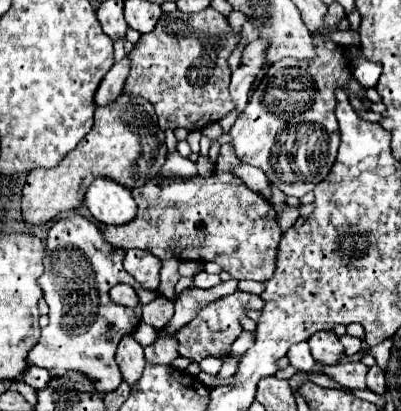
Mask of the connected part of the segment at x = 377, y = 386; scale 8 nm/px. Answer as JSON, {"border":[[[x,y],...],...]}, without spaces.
{"border":[[[373,365],[367,373],[367,389],[377,393],[377,395],[385,393],[385,377],[383,377],[383,371],[377,365]]]}

